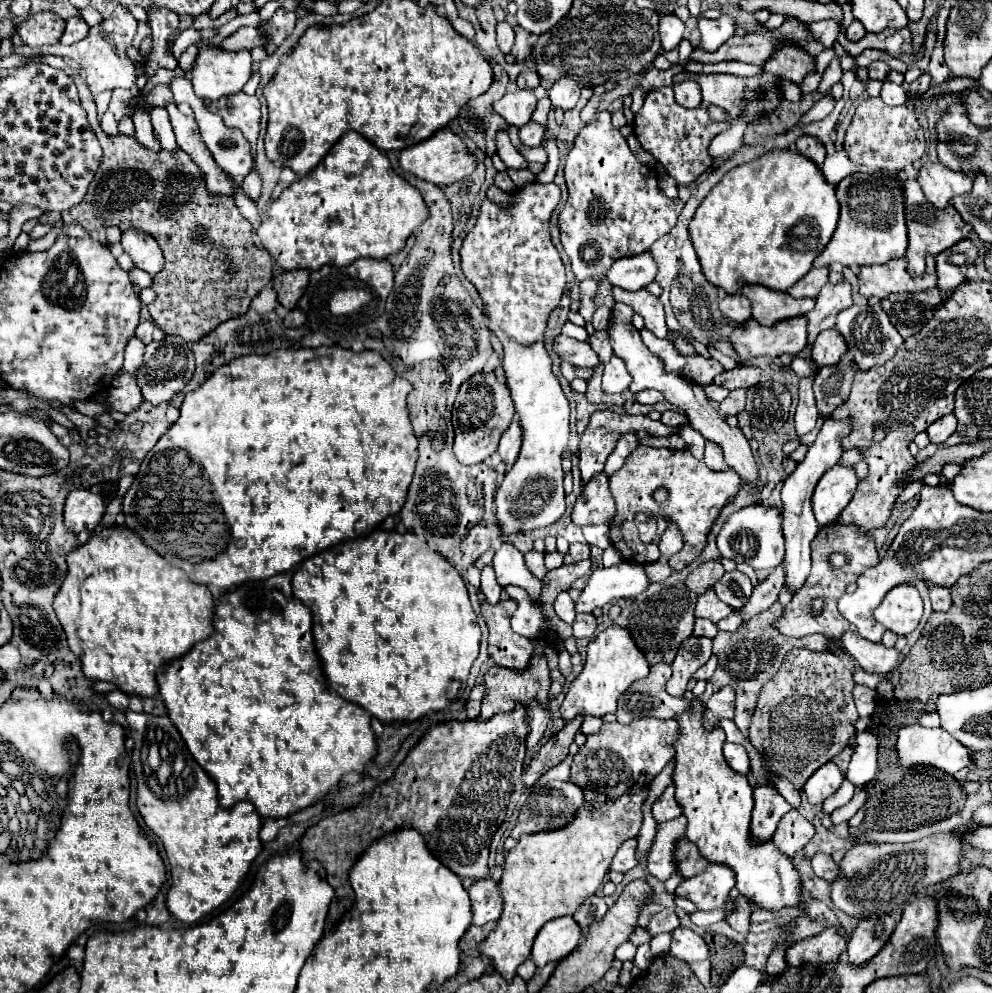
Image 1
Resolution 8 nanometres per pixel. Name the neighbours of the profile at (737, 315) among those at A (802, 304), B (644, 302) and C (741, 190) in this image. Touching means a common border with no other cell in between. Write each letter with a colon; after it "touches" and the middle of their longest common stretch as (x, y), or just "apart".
A: touches (749, 302)
B: apart
C: touches (731, 293)

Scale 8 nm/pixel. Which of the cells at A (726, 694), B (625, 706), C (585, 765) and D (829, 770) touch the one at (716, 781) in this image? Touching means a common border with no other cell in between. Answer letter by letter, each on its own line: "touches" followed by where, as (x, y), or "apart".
A: touches (702, 721)
B: touches (681, 712)
C: touches (676, 738)
D: apart

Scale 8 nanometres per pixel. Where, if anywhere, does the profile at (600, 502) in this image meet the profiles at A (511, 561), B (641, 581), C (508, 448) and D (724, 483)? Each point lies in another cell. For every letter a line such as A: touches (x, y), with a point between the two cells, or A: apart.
A: apart
B: apart
C: apart
D: touches (613, 500)

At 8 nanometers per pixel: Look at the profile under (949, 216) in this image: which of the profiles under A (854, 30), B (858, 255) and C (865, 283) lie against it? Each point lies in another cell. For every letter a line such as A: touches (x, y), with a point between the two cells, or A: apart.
A: apart
B: touches (904, 216)
C: touches (924, 266)

